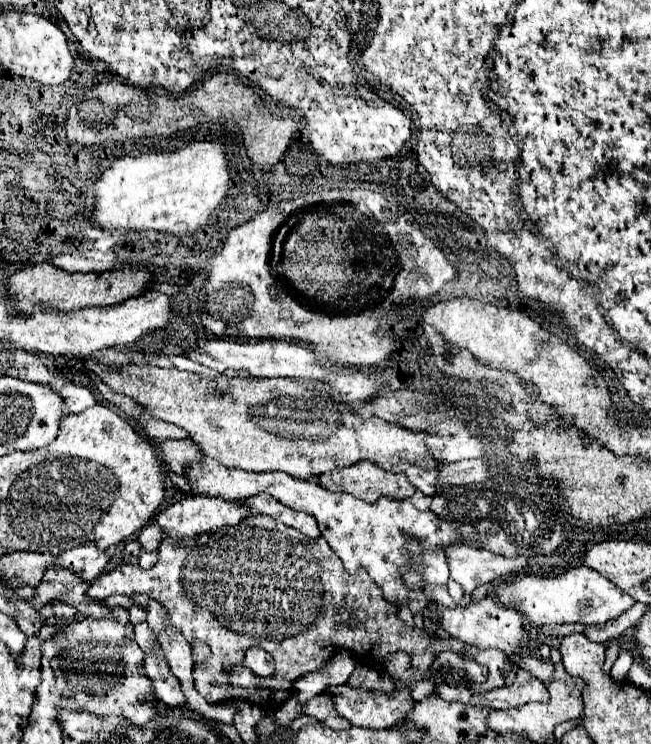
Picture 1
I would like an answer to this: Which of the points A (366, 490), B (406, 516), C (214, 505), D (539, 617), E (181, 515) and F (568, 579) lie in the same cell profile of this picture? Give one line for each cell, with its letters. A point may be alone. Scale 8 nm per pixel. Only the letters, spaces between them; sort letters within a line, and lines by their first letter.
A
B
C E
D F

